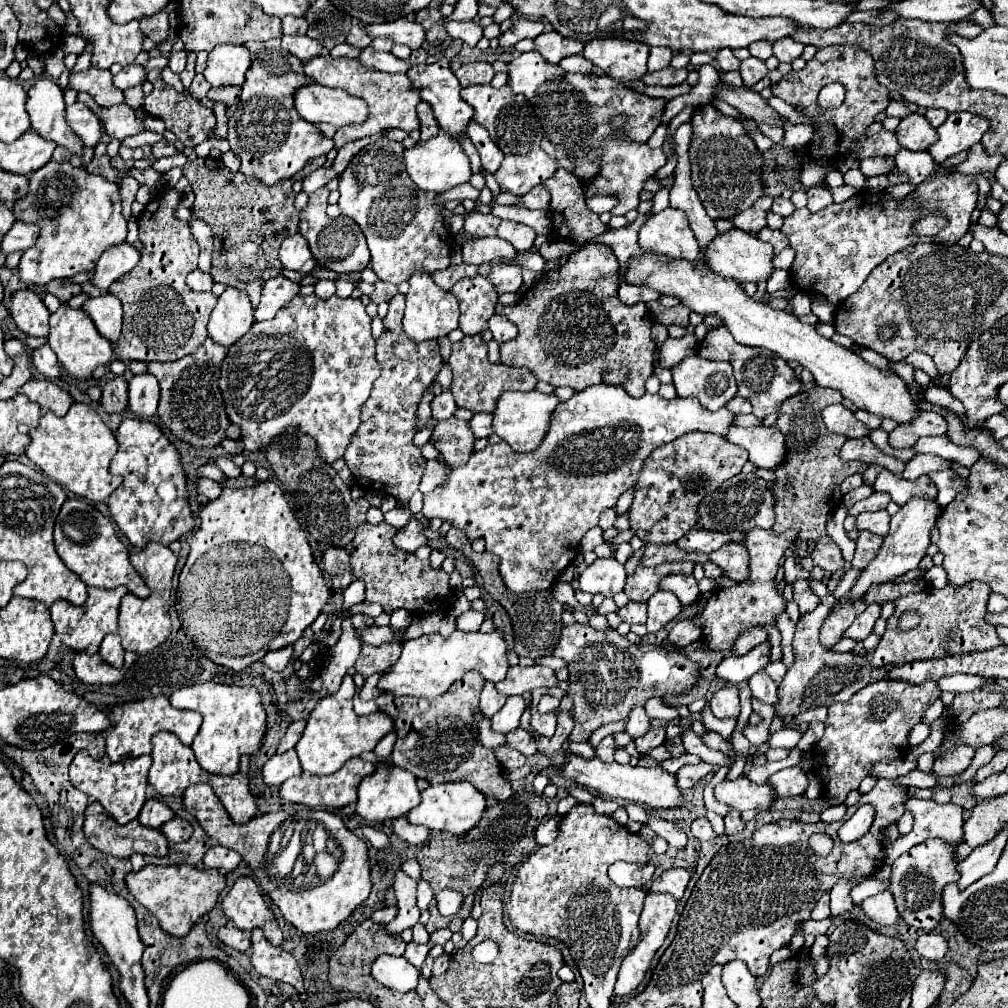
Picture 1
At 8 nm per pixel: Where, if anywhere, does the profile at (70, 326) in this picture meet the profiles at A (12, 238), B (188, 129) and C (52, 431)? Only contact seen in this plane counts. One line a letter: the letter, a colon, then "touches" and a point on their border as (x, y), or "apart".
A: apart
B: apart
C: apart

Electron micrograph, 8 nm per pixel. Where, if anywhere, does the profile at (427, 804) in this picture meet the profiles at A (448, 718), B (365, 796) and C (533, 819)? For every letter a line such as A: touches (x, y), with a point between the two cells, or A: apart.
A: touches (463, 781)
B: touches (416, 806)
C: touches (463, 835)

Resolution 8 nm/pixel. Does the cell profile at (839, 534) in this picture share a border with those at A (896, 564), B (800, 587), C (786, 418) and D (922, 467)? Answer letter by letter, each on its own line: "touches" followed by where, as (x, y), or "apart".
A: apart
B: apart
C: touches (830, 537)
D: apart

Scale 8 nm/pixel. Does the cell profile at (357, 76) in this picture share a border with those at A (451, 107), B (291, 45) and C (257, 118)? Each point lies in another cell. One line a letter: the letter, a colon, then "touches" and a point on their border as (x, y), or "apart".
A: touches (414, 86)
B: touches (312, 58)
C: touches (306, 74)

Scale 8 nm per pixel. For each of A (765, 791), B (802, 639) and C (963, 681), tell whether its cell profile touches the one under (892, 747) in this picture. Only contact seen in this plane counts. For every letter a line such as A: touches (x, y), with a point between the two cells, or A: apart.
A: apart
B: touches (850, 696)
C: touches (938, 687)

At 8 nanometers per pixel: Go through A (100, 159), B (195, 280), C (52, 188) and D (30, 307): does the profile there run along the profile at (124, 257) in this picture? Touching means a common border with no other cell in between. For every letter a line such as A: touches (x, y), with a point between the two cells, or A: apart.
A: apart
B: apart
C: touches (105, 251)
D: apart

